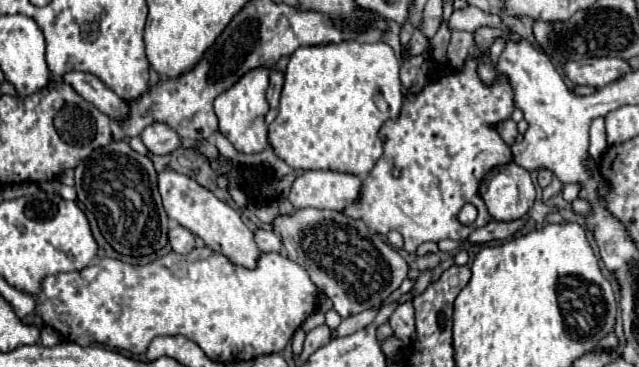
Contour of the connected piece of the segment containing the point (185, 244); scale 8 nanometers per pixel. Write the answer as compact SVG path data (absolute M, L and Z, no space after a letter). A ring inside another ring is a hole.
M173 226L169 230L169 244L171 244L173 252L187 254L187 252L191 252L195 248L195 236L183 226Z

